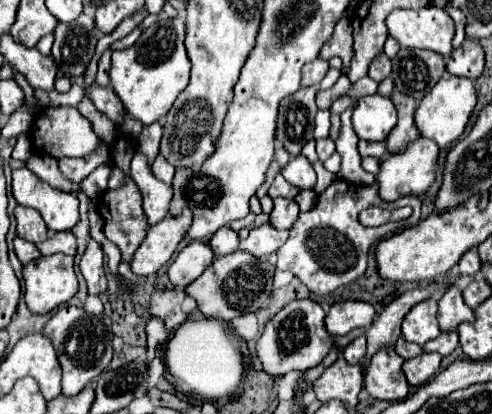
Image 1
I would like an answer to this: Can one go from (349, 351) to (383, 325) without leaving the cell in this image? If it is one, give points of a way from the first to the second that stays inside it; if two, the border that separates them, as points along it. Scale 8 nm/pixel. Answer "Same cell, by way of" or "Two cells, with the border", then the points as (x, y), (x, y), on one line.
Two cells, with the border (360, 365), (360, 362), (363, 361), (367, 352), (367, 336), (365, 335), (365, 333)

